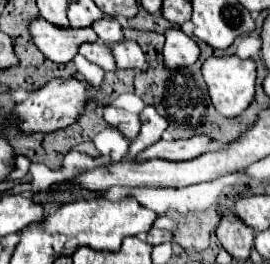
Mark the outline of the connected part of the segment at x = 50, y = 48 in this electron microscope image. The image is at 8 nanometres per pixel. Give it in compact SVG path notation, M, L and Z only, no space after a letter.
M33 19L29 25L29 31L33 35L35 45L39 51L53 63L65 65L69 63L75 55L77 49L83 43L95 43L97 35L91 27L85 29L61 29L61 27L51 27L45 19Z

